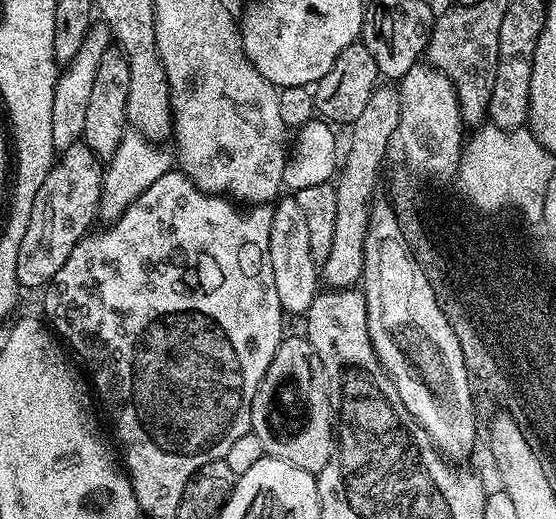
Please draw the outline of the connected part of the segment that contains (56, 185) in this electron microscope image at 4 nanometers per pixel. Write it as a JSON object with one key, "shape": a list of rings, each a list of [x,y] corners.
{"shape":[[[72,157],[57,158],[50,173],[46,173],[46,181],[38,185],[38,197],[34,197],[34,209],[30,209],[30,225],[26,225],[26,237],[18,245],[16,276],[21,288],[43,288],[66,265],[74,245],[89,234],[91,223],[97,222],[105,168],[95,157],[68,158]]]}

